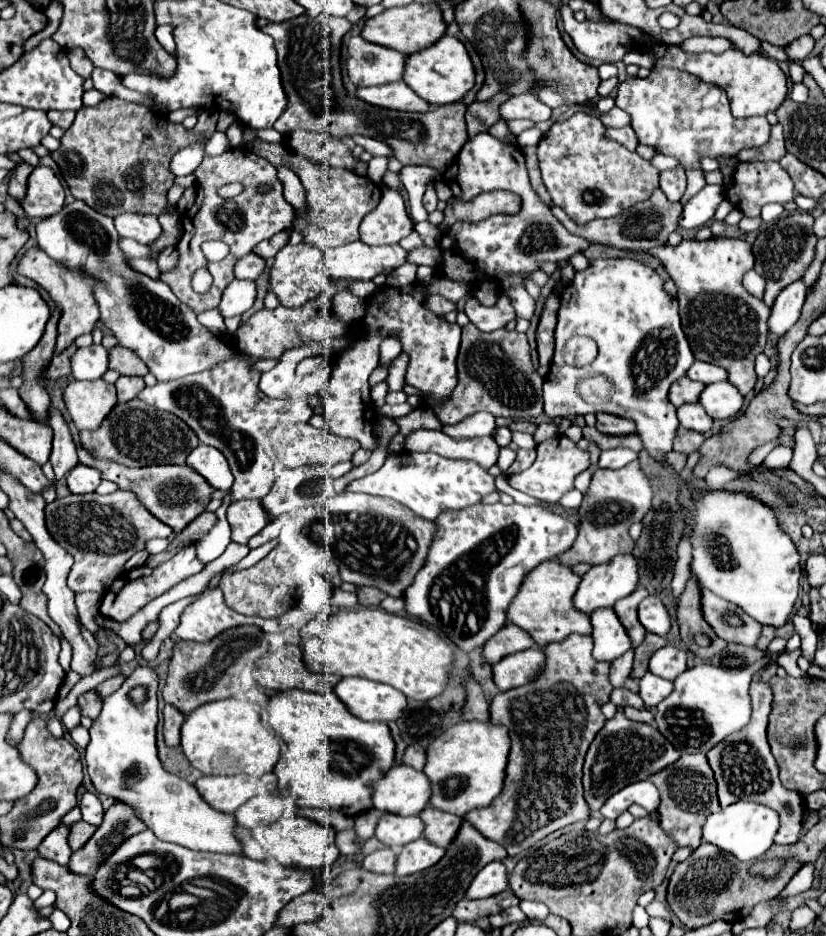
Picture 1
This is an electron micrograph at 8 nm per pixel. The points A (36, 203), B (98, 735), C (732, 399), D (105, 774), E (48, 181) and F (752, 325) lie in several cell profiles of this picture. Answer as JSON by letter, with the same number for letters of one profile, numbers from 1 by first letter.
{"A":1,"B":2,"C":3,"D":2,"E":1,"F":4}

